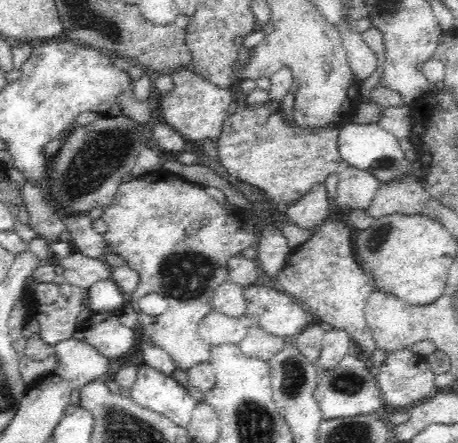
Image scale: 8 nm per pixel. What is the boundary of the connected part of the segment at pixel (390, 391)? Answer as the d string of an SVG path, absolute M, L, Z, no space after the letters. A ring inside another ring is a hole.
M412 348L398 350L398 352L388 352L388 354L386 354L386 360L384 360L382 368L380 368L380 372L376 372L378 386L380 386L382 396L384 396L384 406L386 406L388 410L406 412L408 406L428 400L430 396L434 396L436 392L440 392L440 388L434 386L434 376L436 376L436 374L434 374L432 368L428 366L426 356L416 354Z

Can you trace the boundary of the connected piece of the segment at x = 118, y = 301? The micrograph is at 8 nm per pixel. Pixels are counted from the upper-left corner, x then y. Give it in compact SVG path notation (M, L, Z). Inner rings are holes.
M100 280L96 284L92 284L88 288L88 302L90 302L90 310L94 314L102 314L102 312L116 312L116 310L124 310L128 306L128 298L120 292L120 288L116 286L116 282L112 280Z

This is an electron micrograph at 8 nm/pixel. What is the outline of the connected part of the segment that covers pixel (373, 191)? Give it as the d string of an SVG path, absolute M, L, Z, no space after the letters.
M350 166L344 172L338 172L334 206L348 210L368 210L372 200L376 200L380 186L382 184L370 172Z

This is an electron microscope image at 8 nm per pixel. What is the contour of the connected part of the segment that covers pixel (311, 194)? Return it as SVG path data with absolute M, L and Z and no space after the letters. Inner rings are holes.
M316 182L310 186L310 190L294 200L286 210L286 220L300 230L314 230L318 224L322 224L326 218L330 218L330 202L324 182Z

